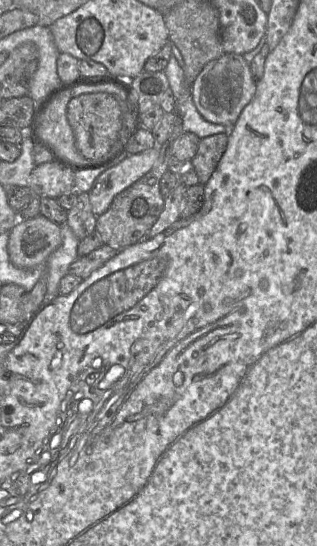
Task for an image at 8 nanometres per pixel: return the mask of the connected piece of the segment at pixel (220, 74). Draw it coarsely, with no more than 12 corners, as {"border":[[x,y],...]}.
{"border":[[224,53],[191,85],[201,116],[233,126],[256,92],[250,64]]}

